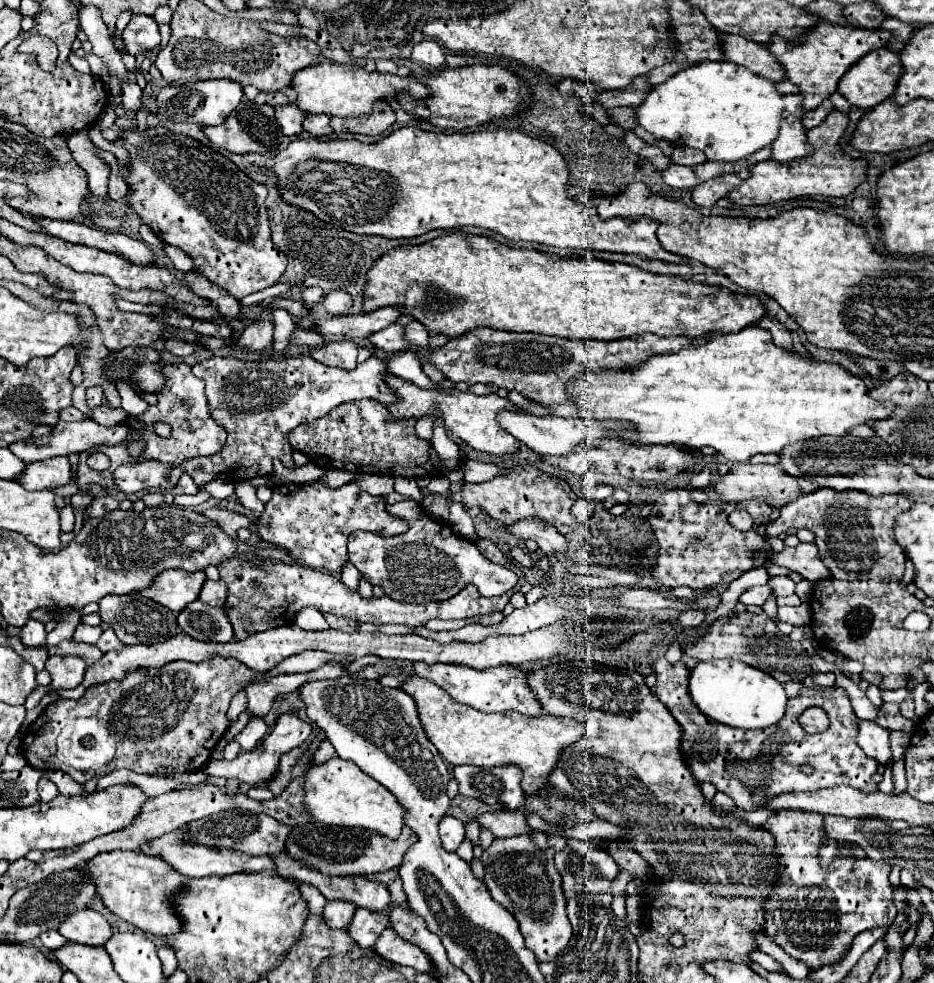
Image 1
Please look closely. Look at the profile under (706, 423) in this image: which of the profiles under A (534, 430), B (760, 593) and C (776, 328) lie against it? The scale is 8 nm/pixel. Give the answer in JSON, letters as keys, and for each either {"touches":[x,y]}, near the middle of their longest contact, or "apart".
{"A":{"touches":[597,421]},"B":"apart","C":{"touches":[773,340]}}

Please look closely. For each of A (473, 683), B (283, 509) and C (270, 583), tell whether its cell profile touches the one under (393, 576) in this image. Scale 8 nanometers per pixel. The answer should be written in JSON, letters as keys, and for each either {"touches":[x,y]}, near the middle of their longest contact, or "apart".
{"A":"apart","B":{"touches":[378,534]},"C":{"touches":[445,599]}}

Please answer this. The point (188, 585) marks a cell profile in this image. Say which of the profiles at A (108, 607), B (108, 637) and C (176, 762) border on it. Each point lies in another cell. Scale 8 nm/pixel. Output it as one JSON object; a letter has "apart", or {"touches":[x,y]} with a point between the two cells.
{"A":{"touches":[158,602]},"B":"apart","C":"apart"}

